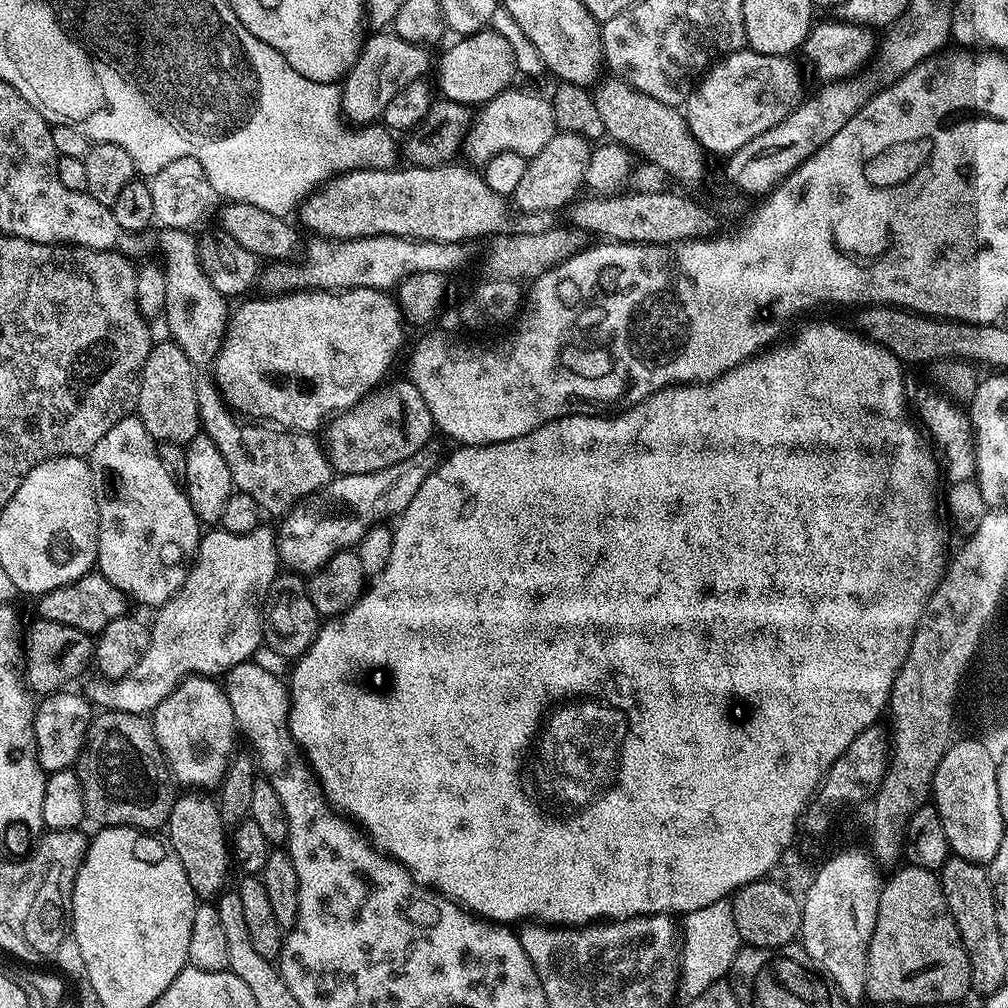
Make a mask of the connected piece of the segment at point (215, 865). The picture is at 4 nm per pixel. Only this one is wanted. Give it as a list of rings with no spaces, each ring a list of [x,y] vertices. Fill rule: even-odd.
[[[188,790],[185,793],[185,796],[184,793],[177,795],[170,810],[166,842],[174,854],[178,854],[178,862],[182,862],[182,870],[186,870],[186,878],[190,878],[190,886],[197,897],[215,898],[225,887],[224,879],[230,869],[230,836],[224,819],[220,817],[220,805],[213,797],[211,800],[208,794],[200,790]]]

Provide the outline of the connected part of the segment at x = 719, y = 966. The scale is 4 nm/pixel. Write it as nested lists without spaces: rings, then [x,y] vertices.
[[[731,899],[710,902],[702,910],[687,913],[682,920],[680,945],[680,979],[678,992],[685,1001],[698,998],[702,990],[714,986],[714,982],[725,979],[731,973],[732,963],[742,947],[738,934],[738,922],[734,922]]]

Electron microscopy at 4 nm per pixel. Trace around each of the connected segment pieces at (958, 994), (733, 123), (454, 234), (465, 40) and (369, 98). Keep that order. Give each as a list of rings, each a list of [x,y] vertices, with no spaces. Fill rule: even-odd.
[[[897,867],[897,872],[883,881],[880,890],[874,934],[868,943],[867,995],[884,1004],[952,1004],[969,995],[972,987],[970,962],[958,926],[954,926],[954,918],[946,906],[939,875],[925,868],[903,867]]]
[[[751,50],[731,52],[716,61],[692,89],[683,109],[693,138],[705,153],[717,152],[727,158],[750,138],[778,126],[801,103],[800,74],[795,59]]]
[[[449,162],[440,164],[437,168],[400,167],[356,168],[353,172],[341,172],[333,176],[331,180],[315,188],[300,205],[299,223],[304,223],[310,231],[320,235],[317,237],[328,242],[358,240],[367,236],[400,236],[403,240],[464,244],[494,231],[510,213],[509,201],[494,194],[494,190],[486,186],[483,175],[463,163]]]
[[[477,30],[473,36],[460,38],[457,44],[452,44],[440,56],[440,65],[436,68],[436,80],[440,83],[439,95],[445,100],[453,100],[469,106],[483,106],[493,100],[498,94],[507,92],[513,87],[518,71],[515,64],[514,50],[510,42],[493,30]]]
[[[382,30],[363,41],[360,57],[344,77],[340,89],[340,110],[343,119],[352,126],[367,126],[379,121],[386,110],[386,102],[410,82],[421,79],[428,68],[427,47],[406,42],[395,31]],[[352,123],[352,124],[351,124]]]

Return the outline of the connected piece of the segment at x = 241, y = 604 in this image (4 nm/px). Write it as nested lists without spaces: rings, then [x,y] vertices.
[[[267,526],[255,528],[246,534],[205,531],[200,537],[200,548],[191,561],[184,585],[167,603],[155,609],[156,621],[151,621],[150,642],[142,658],[122,678],[95,678],[90,681],[86,690],[88,700],[100,710],[151,714],[189,676],[195,674],[216,678],[227,674],[234,666],[249,663],[264,644],[264,600],[272,589],[281,564],[277,533],[273,529],[271,532]]]

